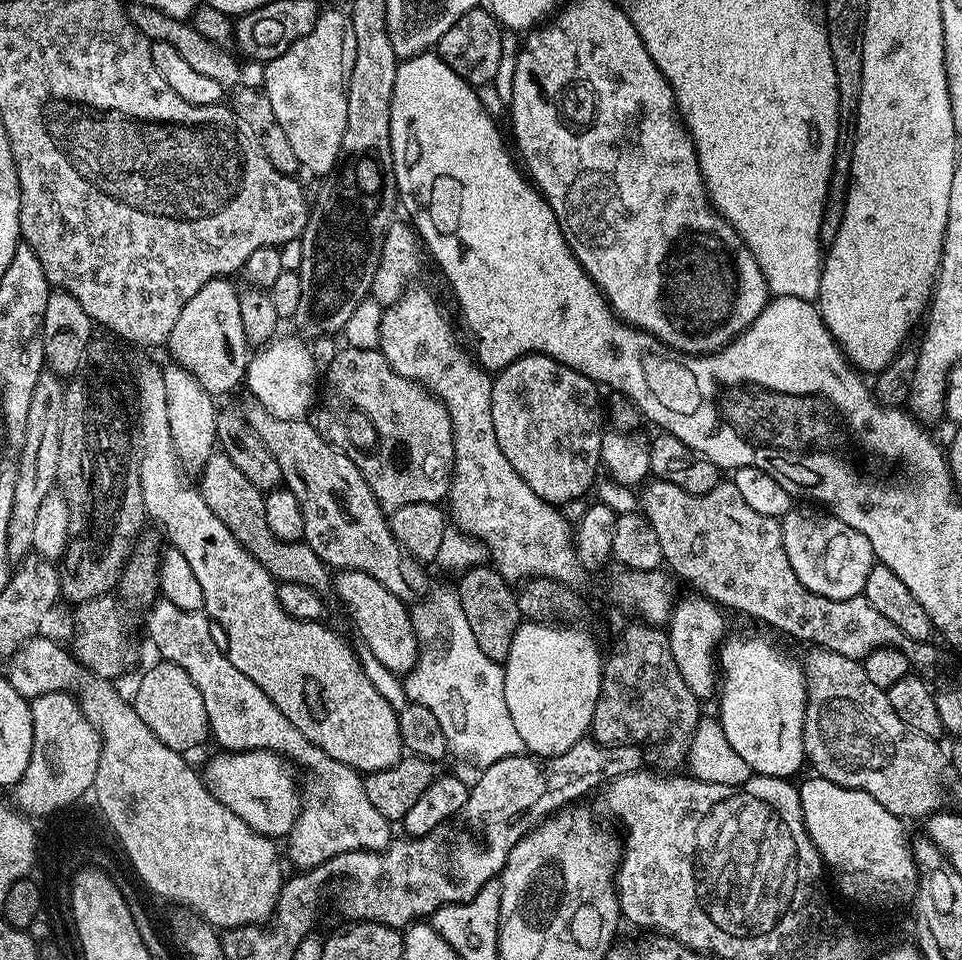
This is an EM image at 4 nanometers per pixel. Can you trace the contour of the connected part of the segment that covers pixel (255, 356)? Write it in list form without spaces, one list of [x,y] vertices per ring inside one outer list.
[[[291,335],[273,337],[249,357],[245,385],[251,397],[275,417],[299,420],[315,405],[320,371],[315,366],[310,346],[301,337]]]

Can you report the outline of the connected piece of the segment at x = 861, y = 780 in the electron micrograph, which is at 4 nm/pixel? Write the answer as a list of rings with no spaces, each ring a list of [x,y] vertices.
[[[815,646],[807,649],[808,657],[803,657],[802,667],[804,670],[804,679],[808,682],[808,709],[806,710],[806,718],[804,719],[804,754],[809,765],[813,764],[815,771],[819,775],[826,777],[830,782],[834,782],[838,786],[846,786],[854,790],[862,790],[866,794],[870,794],[870,798],[874,798],[874,802],[882,802],[882,806],[886,806],[886,810],[890,810],[890,814],[901,818],[907,816],[920,816],[919,818],[927,818],[934,812],[939,812],[945,807],[944,800],[940,797],[940,779],[944,776],[944,768],[946,772],[946,756],[940,753],[940,748],[935,739],[930,736],[924,736],[920,732],[910,730],[902,722],[902,718],[898,718],[898,714],[894,714],[894,706],[890,706],[890,698],[887,691],[878,686],[874,686],[874,682],[870,682],[870,678],[866,678],[866,670],[863,663],[859,660],[851,660],[842,654],[834,654],[825,648],[817,648]]]

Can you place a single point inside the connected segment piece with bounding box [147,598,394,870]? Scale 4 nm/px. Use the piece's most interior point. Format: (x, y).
(335, 817)

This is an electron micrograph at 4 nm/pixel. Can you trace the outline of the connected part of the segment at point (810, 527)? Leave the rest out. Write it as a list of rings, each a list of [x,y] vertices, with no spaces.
[[[793,507],[780,520],[786,558],[790,558],[790,566],[794,574],[798,574],[798,582],[802,582],[806,590],[831,600],[861,595],[874,563],[872,547],[870,542],[866,542],[866,534],[858,534],[854,526],[846,526],[846,522],[827,511],[811,512],[808,508],[811,507]]]

